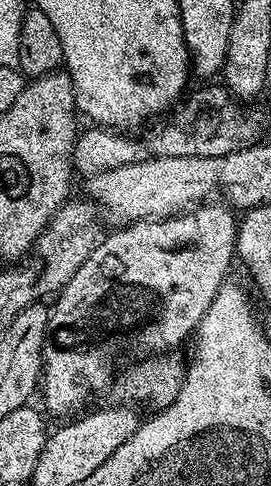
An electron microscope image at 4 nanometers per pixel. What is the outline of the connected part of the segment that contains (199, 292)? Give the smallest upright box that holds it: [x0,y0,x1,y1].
[39,203,238,419]

